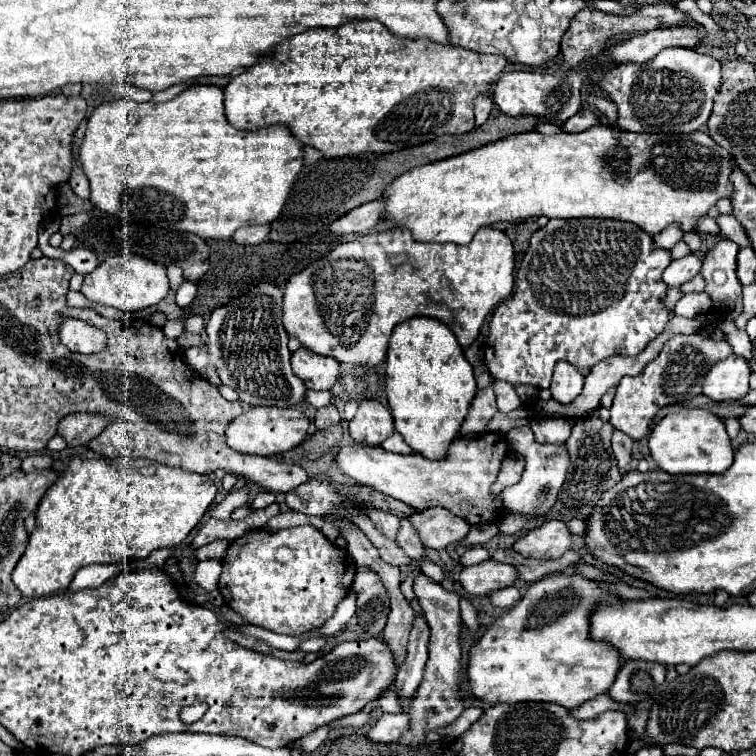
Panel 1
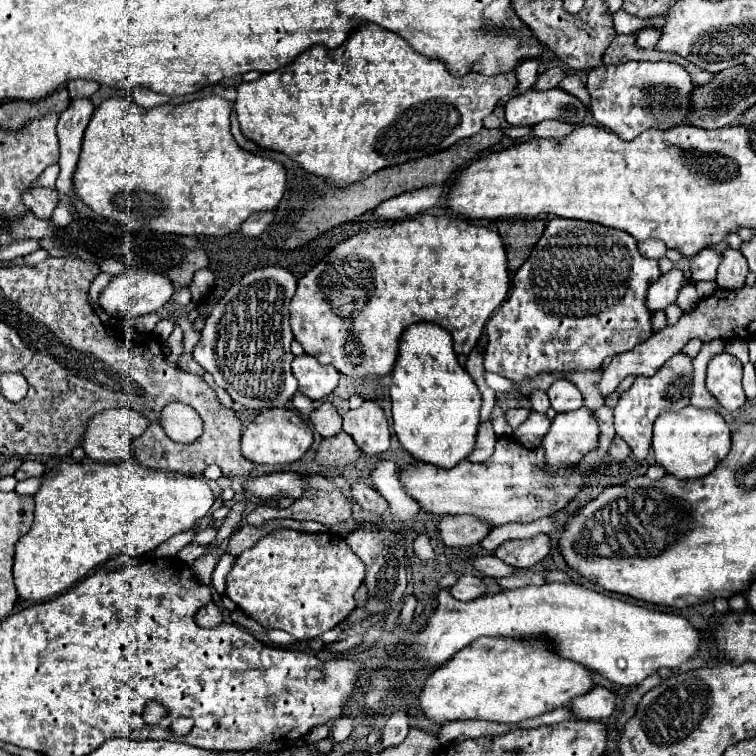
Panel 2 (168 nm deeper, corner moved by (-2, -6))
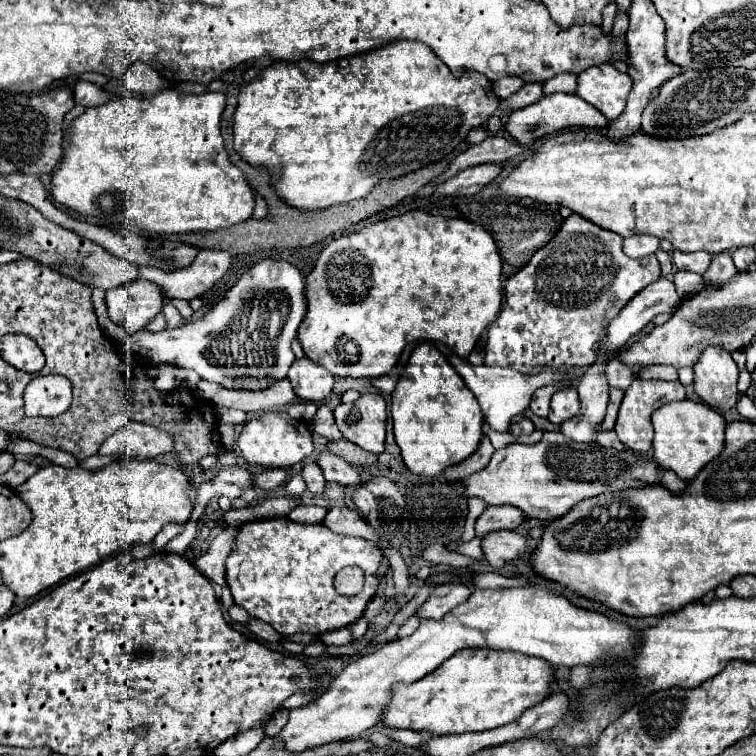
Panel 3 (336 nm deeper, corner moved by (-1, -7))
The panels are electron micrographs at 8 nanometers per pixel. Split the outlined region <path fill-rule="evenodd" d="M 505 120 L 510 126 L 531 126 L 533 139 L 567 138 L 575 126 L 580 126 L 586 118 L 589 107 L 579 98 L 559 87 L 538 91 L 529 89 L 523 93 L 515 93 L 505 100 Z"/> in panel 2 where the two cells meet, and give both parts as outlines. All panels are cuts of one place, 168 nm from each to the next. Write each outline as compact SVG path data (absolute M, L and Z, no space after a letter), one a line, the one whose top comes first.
M559 87L515 93L505 103L505 120L516 127L534 126L549 119L580 126L589 111L579 98Z
M543 120L539 124L531 126L531 138L533 139L562 139L567 138L575 126L558 120Z

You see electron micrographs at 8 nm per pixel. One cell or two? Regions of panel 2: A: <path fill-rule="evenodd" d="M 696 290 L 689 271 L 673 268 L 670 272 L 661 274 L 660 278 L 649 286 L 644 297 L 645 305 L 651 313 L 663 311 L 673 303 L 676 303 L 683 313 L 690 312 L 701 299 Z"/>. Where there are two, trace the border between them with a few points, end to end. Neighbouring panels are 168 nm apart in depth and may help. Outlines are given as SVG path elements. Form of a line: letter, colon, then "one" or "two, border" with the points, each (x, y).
A: two, border (685, 272), (684, 276), (687, 281), (679, 290), (680, 293), (675, 298), (675, 302)

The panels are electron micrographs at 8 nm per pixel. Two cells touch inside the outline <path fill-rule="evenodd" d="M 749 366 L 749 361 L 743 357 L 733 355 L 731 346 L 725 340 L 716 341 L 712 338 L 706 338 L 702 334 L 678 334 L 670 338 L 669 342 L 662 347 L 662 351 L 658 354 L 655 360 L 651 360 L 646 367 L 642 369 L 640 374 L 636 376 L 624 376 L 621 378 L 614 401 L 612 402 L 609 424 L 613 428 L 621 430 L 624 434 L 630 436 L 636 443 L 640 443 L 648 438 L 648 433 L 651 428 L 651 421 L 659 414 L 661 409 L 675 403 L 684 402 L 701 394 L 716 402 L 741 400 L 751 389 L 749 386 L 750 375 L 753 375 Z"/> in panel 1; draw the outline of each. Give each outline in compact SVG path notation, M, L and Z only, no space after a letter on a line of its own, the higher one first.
M678 334L670 338L662 347L662 351L655 360L651 360L640 374L621 378L614 401L612 402L609 424L630 436L636 443L648 438L651 421L661 409L675 403L684 402L703 394L704 379L717 362L733 355L731 346L725 340L716 341L706 338L702 334Z
M737 355L714 364L704 379L703 395L716 402L741 400L751 389L749 361Z

